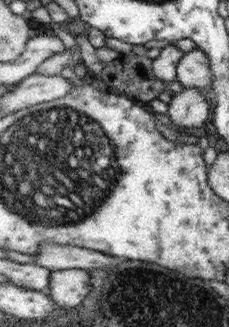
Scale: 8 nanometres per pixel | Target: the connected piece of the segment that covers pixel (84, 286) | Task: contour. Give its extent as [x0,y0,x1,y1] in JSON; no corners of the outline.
[48,269,92,308]

